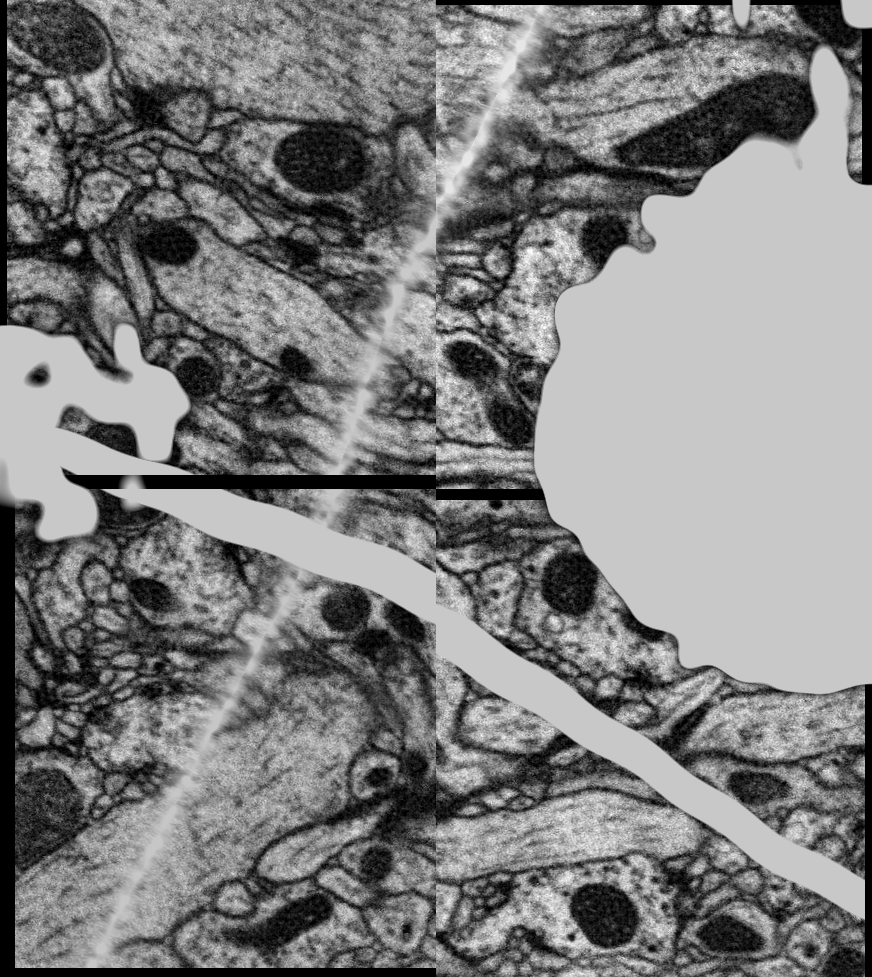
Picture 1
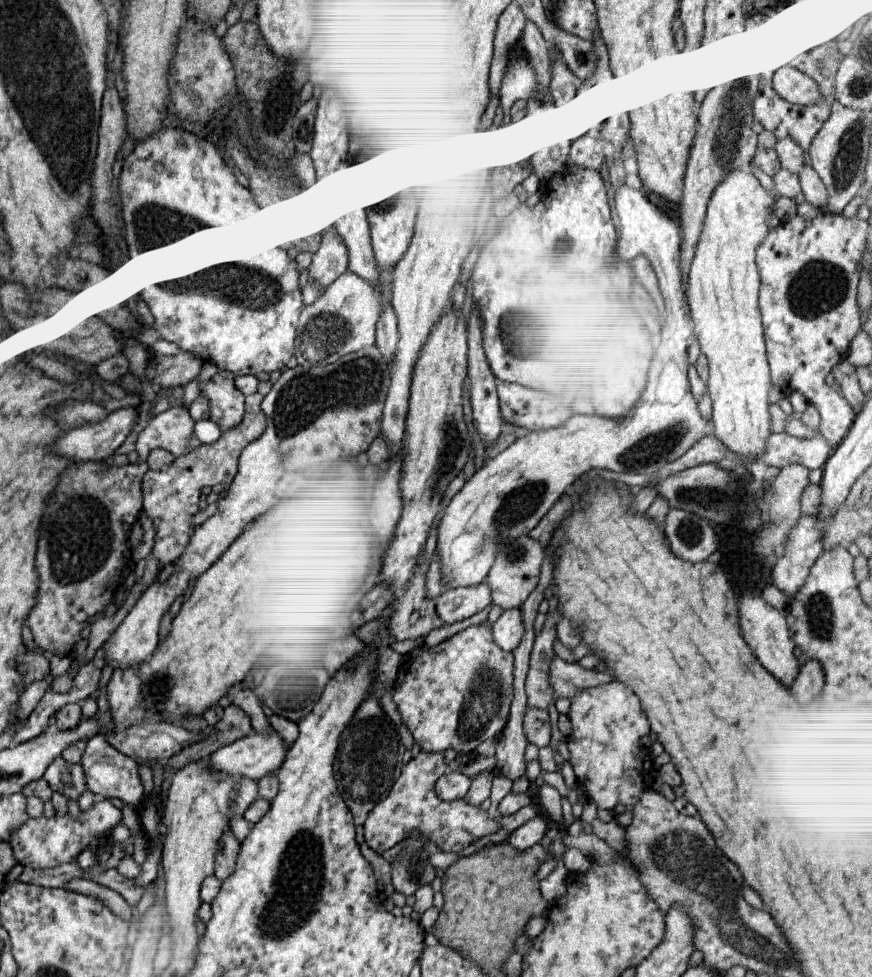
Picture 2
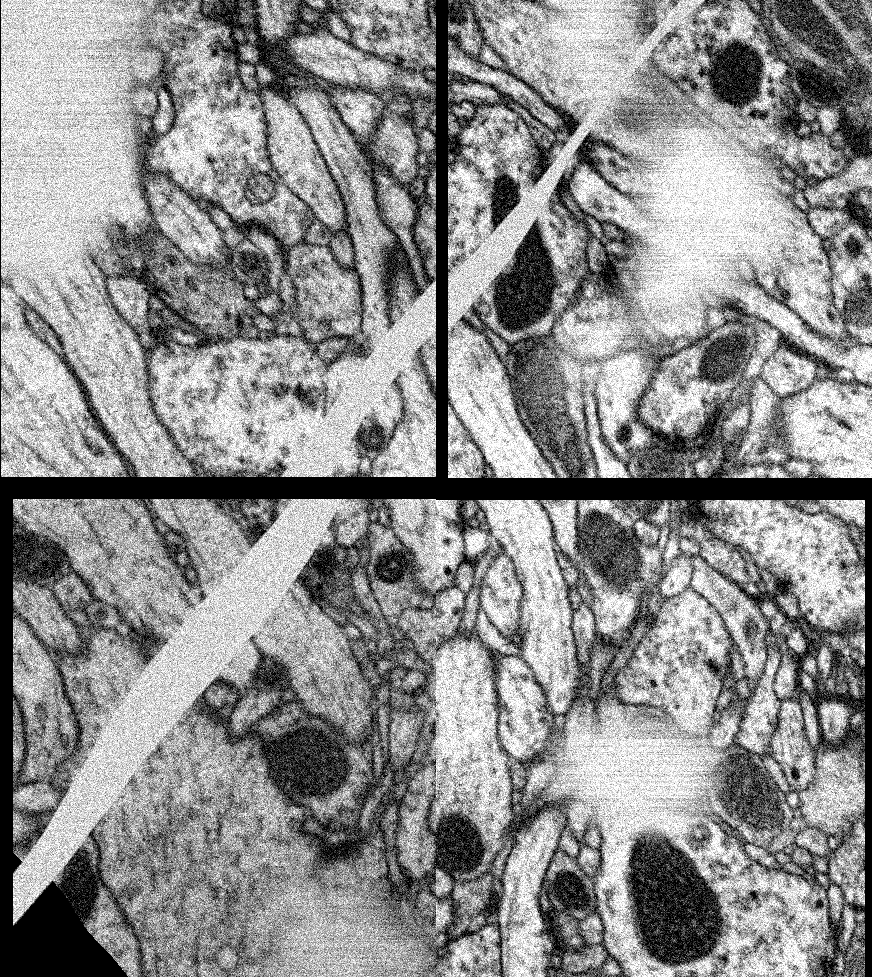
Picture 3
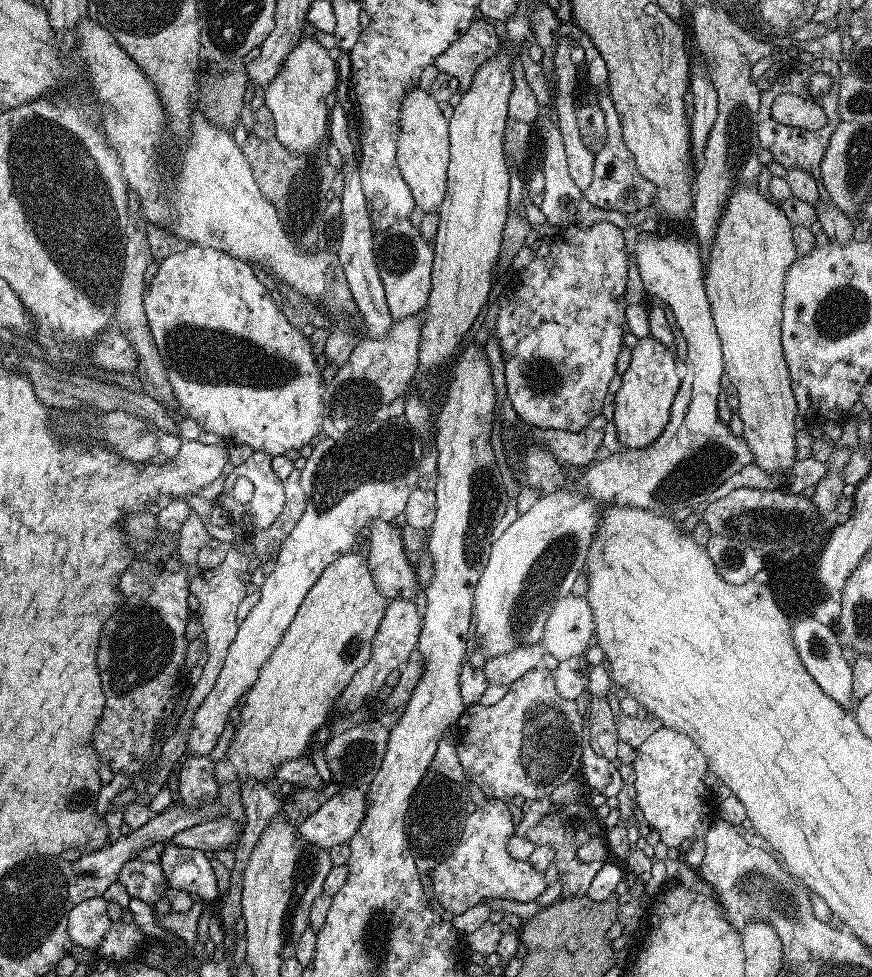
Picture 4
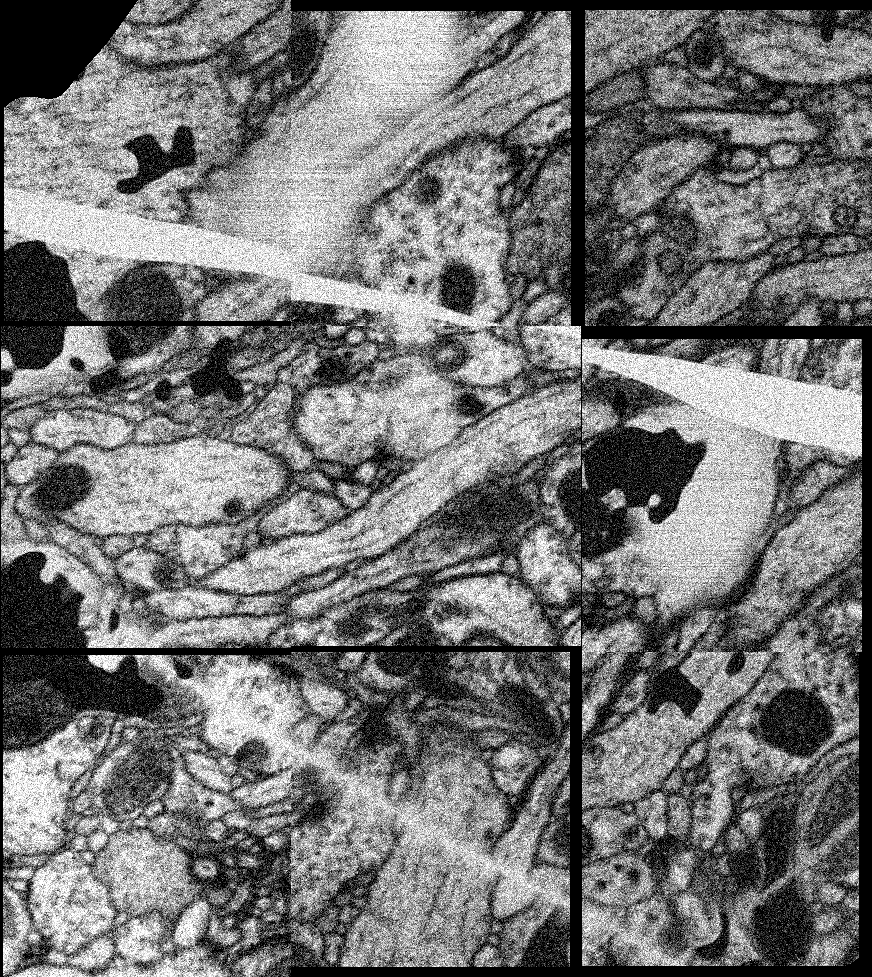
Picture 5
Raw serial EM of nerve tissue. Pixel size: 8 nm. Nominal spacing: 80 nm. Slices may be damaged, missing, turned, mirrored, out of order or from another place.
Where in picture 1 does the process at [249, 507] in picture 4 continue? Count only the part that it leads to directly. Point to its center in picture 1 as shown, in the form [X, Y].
[466, 292]

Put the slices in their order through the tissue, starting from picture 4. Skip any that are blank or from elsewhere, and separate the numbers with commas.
4, 2, 1, 5, 3

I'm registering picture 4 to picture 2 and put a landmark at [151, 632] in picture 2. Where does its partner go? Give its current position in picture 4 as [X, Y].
[212, 728]

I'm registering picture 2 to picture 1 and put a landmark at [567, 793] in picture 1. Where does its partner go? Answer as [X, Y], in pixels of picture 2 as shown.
[692, 320]

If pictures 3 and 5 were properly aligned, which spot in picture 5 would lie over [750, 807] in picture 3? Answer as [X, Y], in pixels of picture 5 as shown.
[122, 777]

